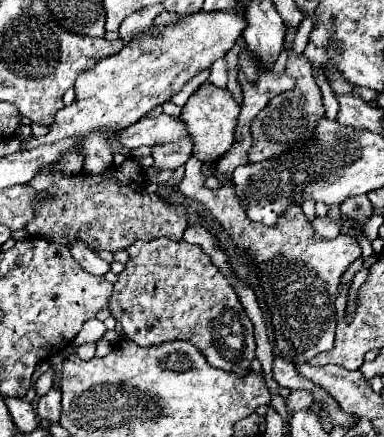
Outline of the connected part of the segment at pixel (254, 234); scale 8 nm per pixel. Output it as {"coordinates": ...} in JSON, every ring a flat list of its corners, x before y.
{"coordinates":[[191,156,185,164,185,174,179,182,179,190,189,200,205,204,229,232,237,248,253,256,255,272,265,290,273,318,277,352,297,364,309,362,319,352,331,350,335,344,335,298,339,276,353,260,361,256,361,246,357,244,357,240,347,234,339,234,333,240,313,240,311,222,301,216,301,208,287,208,287,212,281,214,281,220,273,228,249,222,241,202,233,194,233,188,205,188,205,176,201,168,201,160,197,160,197,156]]}

